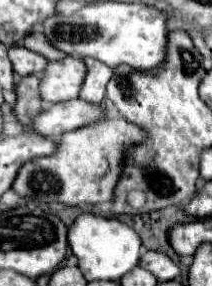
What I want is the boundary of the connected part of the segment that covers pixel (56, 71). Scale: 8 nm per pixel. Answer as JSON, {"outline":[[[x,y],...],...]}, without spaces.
{"outline":[[[65,56],[59,62],[49,62],[41,76],[41,98],[45,102],[67,102],[79,98],[87,66],[81,58]]]}

